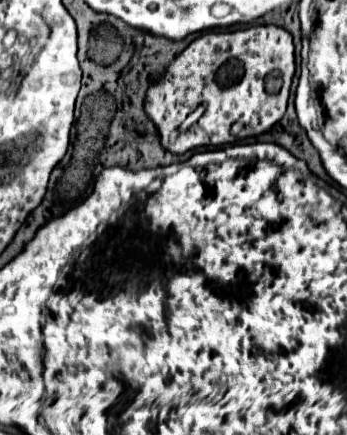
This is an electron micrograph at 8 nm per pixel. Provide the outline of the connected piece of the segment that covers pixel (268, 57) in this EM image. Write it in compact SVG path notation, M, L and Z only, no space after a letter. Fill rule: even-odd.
M258 25L232 33L206 33L194 39L166 69L166 75L150 85L146 95L146 113L156 123L160 131L160 141L164 149L182 155L194 147L220 147L246 137L256 137L266 133L274 123L278 123L286 111L290 83L294 77L294 43L292 35L276 25ZM278 69L282 73L282 89L278 93L268 93L264 87L264 77ZM200 105L204 105L204 115L198 121L186 121Z

